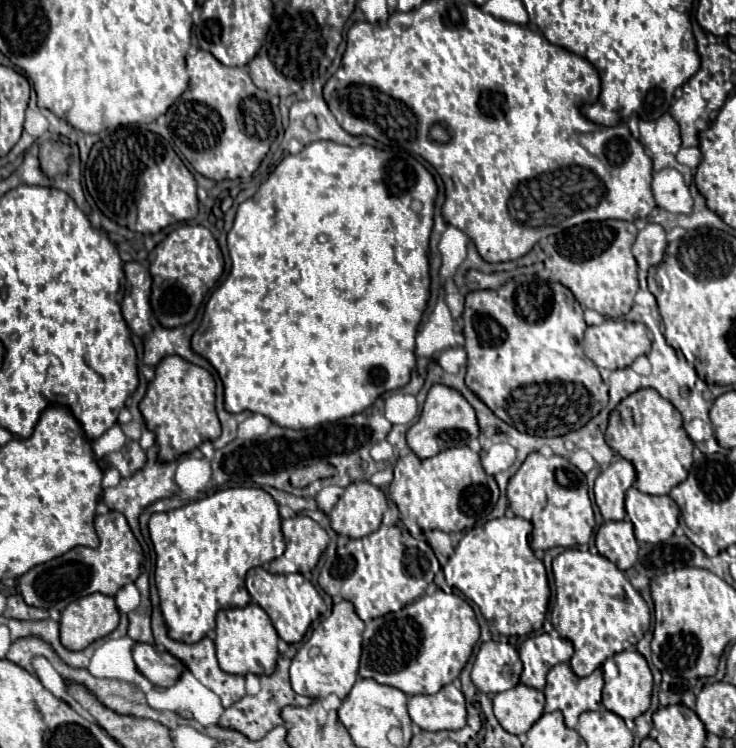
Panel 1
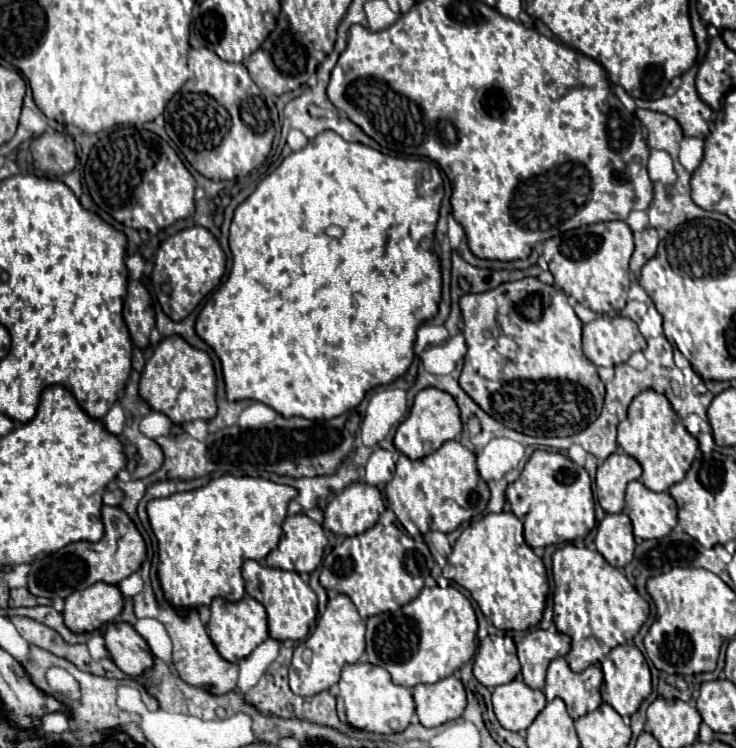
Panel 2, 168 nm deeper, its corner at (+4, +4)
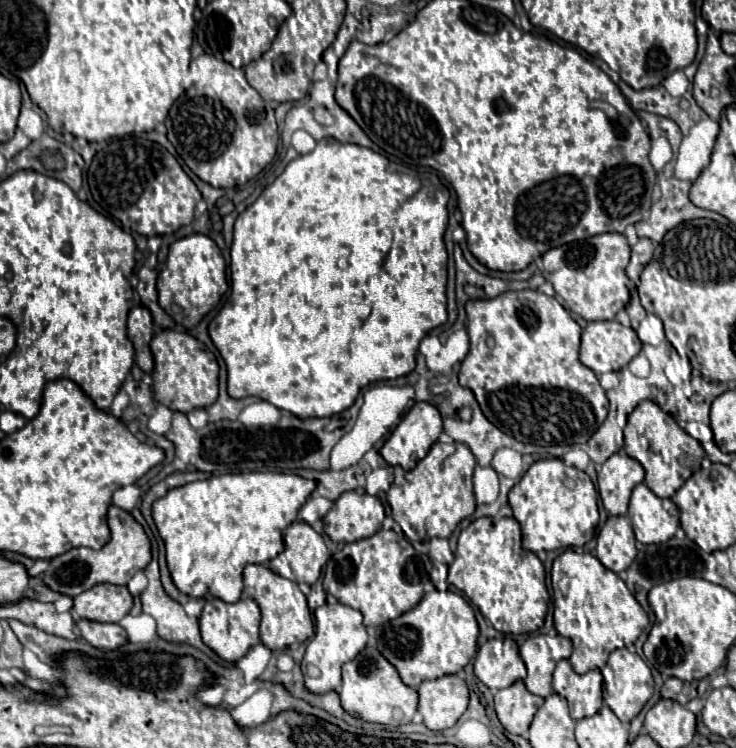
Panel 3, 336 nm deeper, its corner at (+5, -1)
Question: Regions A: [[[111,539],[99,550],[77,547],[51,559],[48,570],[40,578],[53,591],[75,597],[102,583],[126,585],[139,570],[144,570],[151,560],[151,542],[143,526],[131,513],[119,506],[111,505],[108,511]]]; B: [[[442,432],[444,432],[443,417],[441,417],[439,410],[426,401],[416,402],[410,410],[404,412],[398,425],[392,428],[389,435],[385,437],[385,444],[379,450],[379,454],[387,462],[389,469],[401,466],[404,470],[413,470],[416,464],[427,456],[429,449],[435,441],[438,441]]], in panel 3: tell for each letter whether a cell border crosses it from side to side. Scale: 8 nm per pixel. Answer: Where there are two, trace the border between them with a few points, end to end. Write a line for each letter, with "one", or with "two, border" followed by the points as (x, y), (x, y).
A: one
B: one

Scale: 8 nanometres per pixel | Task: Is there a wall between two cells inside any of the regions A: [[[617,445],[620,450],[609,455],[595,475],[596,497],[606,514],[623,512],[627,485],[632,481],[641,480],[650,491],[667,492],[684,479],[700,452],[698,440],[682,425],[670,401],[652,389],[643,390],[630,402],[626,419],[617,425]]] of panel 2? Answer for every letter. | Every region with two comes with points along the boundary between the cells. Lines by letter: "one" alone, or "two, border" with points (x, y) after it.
A: two, border (619, 450), (629, 454), (641, 466), (641, 479)

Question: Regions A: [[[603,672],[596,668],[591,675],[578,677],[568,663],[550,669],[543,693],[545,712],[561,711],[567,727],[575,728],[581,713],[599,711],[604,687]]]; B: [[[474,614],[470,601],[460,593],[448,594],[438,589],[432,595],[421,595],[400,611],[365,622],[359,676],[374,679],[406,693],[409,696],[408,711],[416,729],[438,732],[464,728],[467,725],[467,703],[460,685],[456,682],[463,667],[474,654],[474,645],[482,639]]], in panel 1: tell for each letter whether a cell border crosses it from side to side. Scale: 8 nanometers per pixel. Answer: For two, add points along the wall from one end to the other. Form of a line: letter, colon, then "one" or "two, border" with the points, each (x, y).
A: one
B: two, border (455, 683), (444, 684), (431, 694), (419, 693), (409, 696)

